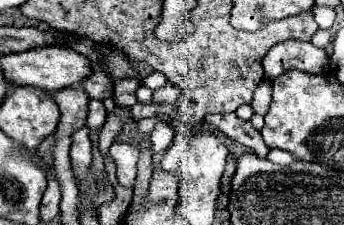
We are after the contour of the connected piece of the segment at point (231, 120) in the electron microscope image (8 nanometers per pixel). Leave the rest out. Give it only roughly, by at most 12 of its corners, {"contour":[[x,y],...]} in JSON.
{"contour":[[211,114],[227,138],[267,158],[269,148],[251,122],[231,114]]}

